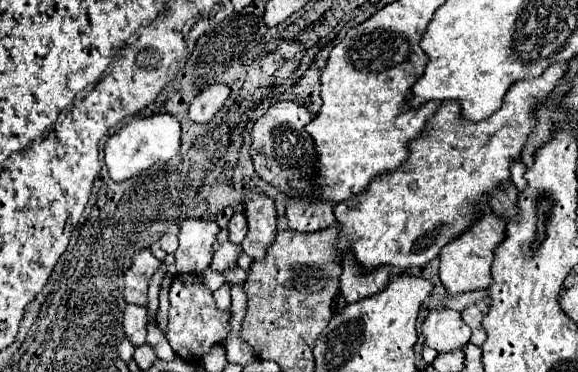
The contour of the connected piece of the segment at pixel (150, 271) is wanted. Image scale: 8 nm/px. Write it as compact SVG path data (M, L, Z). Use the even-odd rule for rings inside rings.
M148 249L134 255L132 271L128 271L124 275L126 303L142 305L142 307L148 305L148 283L152 281L152 275L158 271L160 265L162 265L162 261L158 261Z

